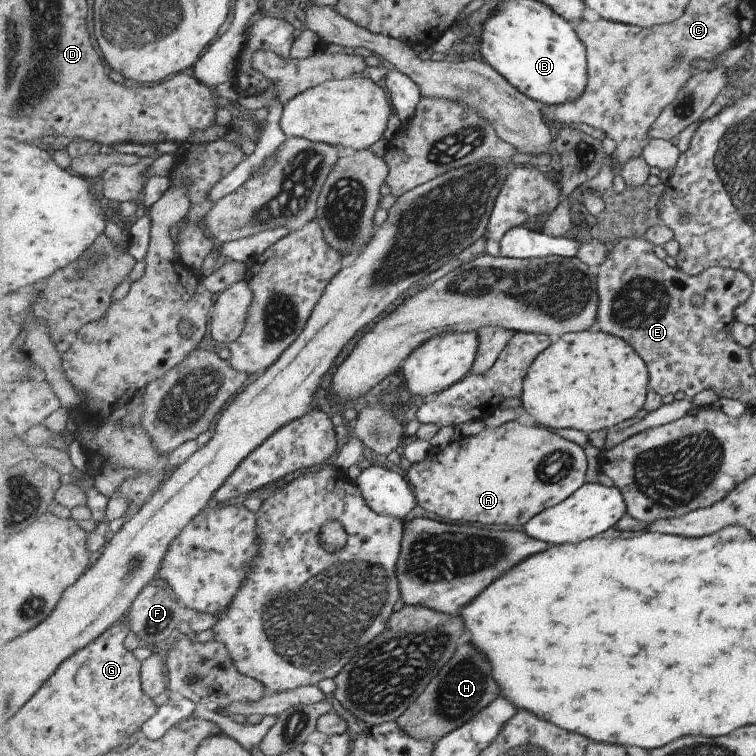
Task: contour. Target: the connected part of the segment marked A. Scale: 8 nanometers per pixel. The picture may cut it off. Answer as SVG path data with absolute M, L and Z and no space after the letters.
M515 419L496 428L485 428L476 435L457 437L436 454L435 460L411 464L406 475L414 487L418 504L443 520L481 522L487 526L525 526L535 515L561 504L584 486L587 463L585 449L579 444L545 427L530 426L524 419Z

